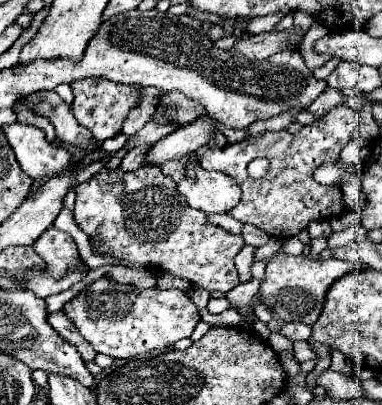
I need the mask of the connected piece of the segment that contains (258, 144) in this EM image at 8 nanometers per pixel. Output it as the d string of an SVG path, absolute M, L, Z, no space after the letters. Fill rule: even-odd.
M349 105L333 107L321 121L313 125L305 125L299 133L277 131L265 133L263 137L249 137L247 141L239 141L235 145L227 145L225 149L217 149L213 153L205 153L199 163L205 169L223 171L233 177L241 187L241 201L229 211L241 223L251 223L271 237L293 237L311 221L329 219L343 211L343 193L339 187L319 185L313 179L313 171L323 165L339 159L341 149L347 145L351 133L357 127L357 113ZM255 157L267 157L271 161L271 169L265 179L253 181L245 171L245 163Z

